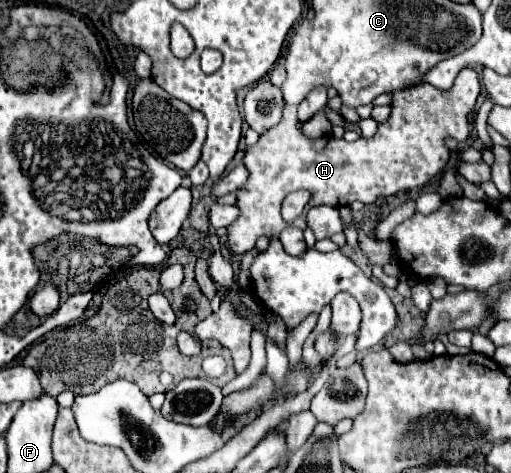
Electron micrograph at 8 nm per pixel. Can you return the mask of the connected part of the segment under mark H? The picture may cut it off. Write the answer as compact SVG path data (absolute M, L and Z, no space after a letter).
M464 68L446 92L426 82L402 92L396 90L392 92L390 118L378 126L372 138L358 138L356 142L346 142L332 134L308 138L300 130L296 106L286 106L282 120L246 150L244 166L250 176L236 192L240 216L238 222L228 228L230 250L248 252L254 248L257 238L278 237L288 226L280 216L282 200L294 190L308 190L314 206L328 204L340 208L354 200L372 204L378 198L388 198L402 190L422 188L448 164L450 150L446 148L444 138L452 136L458 142L468 138L468 114L472 112L478 94L478 74L472 68Z

